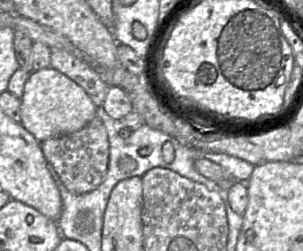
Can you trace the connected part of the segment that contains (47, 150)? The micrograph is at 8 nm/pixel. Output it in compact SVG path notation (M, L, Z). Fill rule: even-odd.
M98 116L82 129L71 134L49 138L40 142L42 152L67 190L76 195L88 193L104 180L109 163L107 131Z

